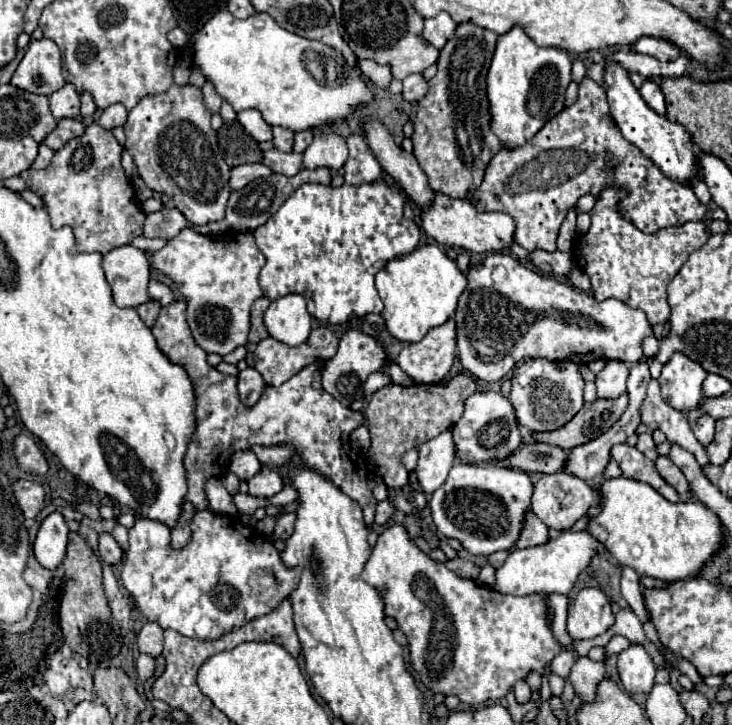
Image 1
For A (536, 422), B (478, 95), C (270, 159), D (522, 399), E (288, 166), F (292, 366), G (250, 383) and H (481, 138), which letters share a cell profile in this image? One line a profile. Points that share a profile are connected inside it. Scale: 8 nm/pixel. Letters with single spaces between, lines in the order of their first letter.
A D
B H
C E
F
G

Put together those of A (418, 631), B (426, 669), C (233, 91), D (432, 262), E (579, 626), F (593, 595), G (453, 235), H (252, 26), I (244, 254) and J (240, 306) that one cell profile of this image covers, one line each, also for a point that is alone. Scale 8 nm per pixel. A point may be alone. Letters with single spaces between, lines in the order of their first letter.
A B
C H
D
E F
G
I J

